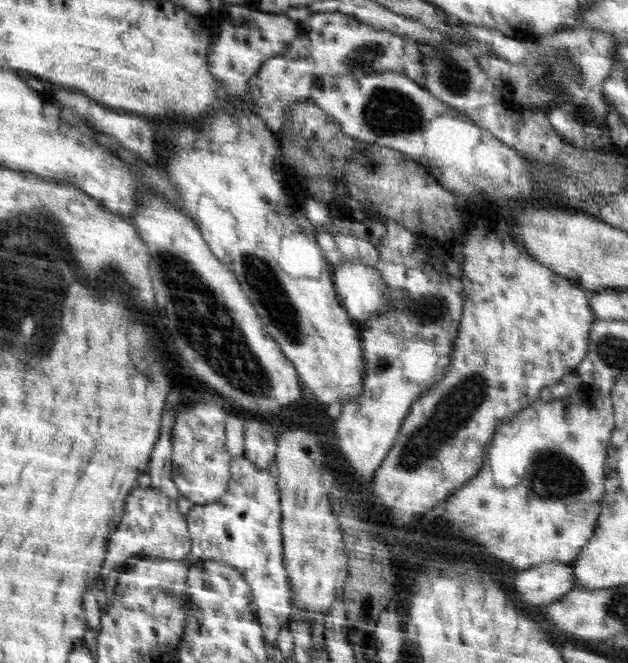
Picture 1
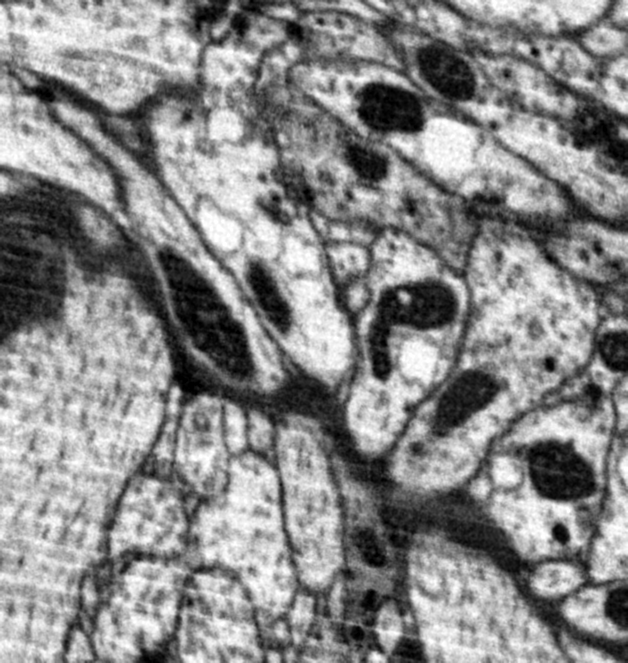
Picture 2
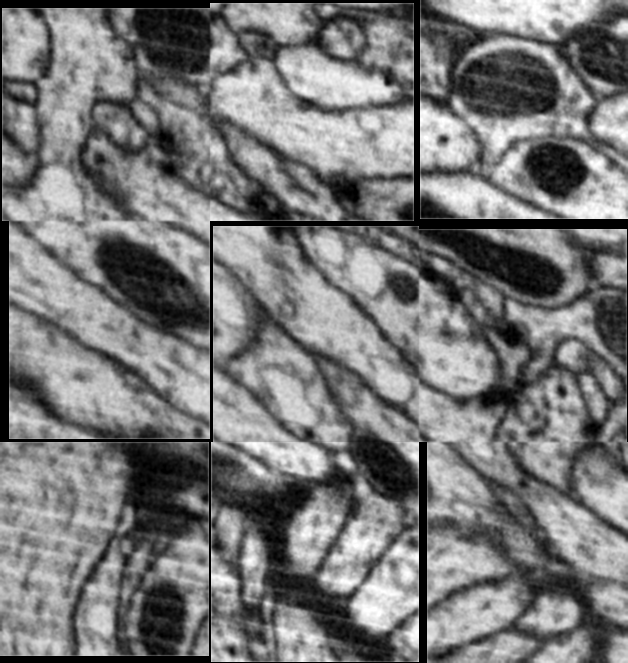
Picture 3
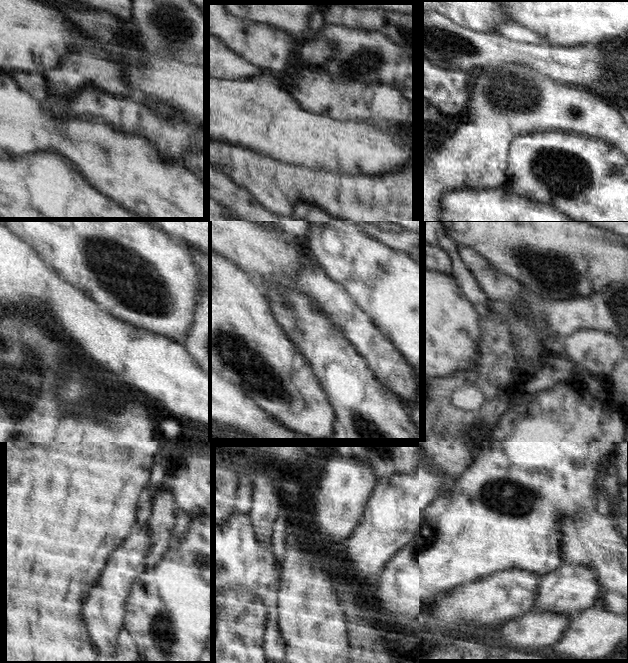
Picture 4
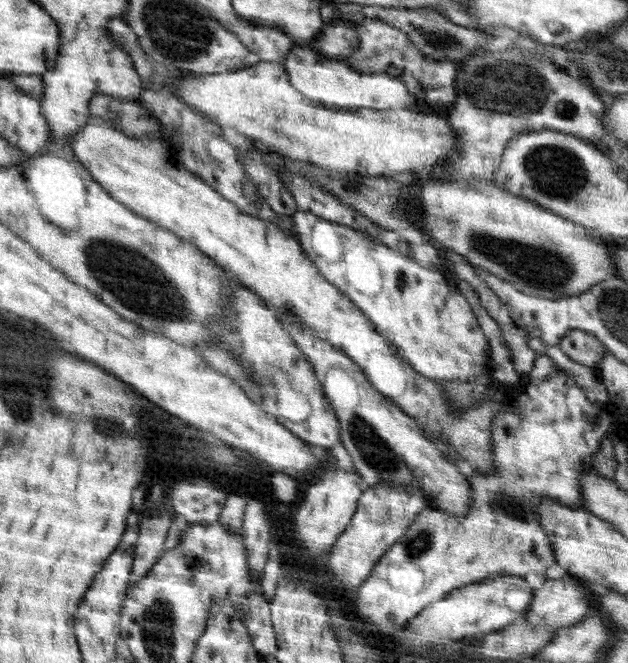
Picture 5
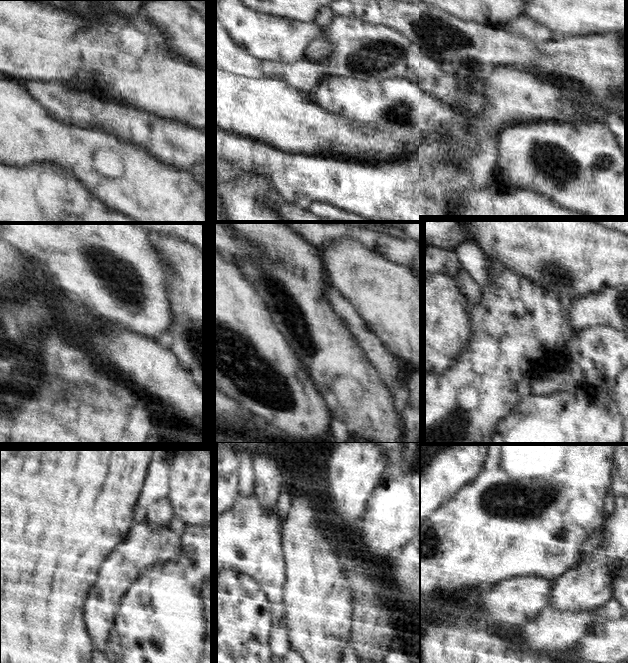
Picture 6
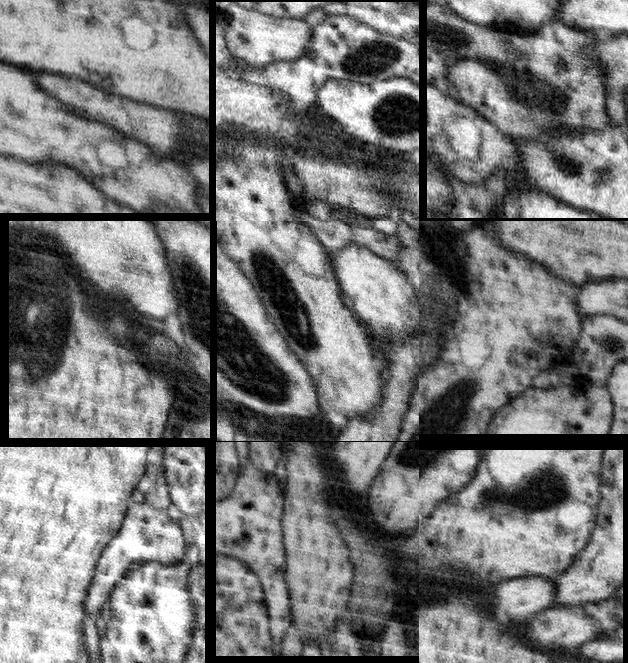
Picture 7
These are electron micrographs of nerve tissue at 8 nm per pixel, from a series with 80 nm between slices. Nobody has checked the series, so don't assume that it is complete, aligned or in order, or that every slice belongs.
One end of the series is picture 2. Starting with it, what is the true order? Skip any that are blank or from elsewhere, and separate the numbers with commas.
2, 1, 7, 6, 4, 5, 3

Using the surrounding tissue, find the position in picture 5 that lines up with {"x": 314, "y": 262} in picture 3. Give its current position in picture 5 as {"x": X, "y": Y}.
{"x": 311, "y": 257}

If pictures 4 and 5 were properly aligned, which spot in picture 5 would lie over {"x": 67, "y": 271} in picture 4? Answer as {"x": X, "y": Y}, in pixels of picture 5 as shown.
{"x": 69, "y": 271}

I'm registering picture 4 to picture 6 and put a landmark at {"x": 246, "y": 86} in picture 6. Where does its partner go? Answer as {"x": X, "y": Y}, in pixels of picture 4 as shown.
{"x": 232, "y": 92}

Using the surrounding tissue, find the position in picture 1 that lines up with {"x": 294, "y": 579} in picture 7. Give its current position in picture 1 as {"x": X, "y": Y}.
{"x": 288, "y": 587}

